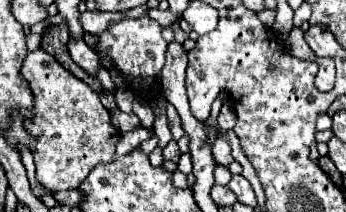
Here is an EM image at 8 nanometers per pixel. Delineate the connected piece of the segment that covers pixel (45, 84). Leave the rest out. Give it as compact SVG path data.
M45 50L29 52L23 62L21 78L27 80L33 94L33 110L23 110L23 126L35 140L31 146L37 180L49 192L75 190L89 172L107 160L113 160L119 130L113 128L110 113L97 93L68 72Z

